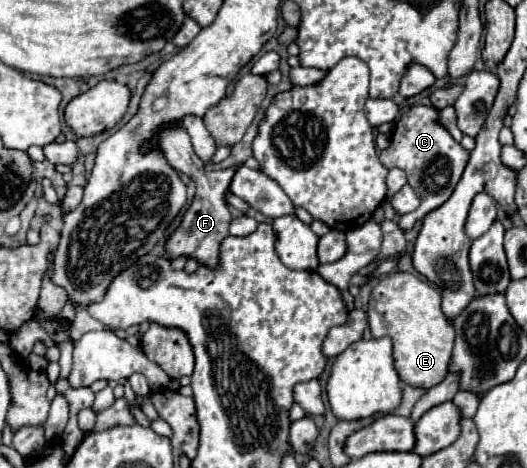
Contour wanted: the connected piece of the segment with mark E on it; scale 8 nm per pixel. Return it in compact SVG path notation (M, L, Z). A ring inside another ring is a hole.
M396 271L382 275L372 289L366 311L370 331L374 337L386 335L392 339L394 367L400 379L408 385L428 389L430 385L438 385L448 373L454 347L454 327L444 317L440 303L440 291L412 273Z

